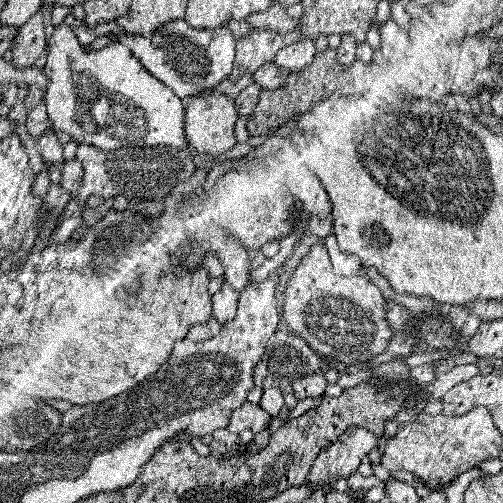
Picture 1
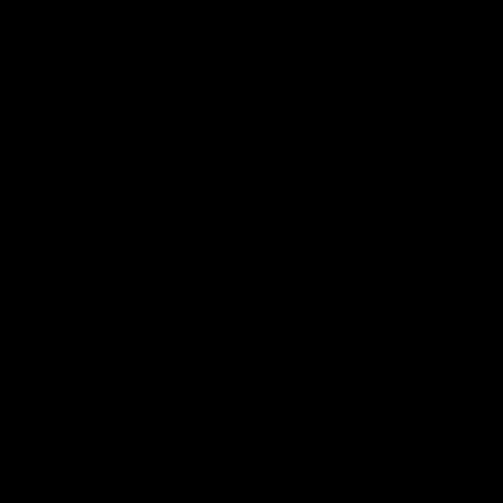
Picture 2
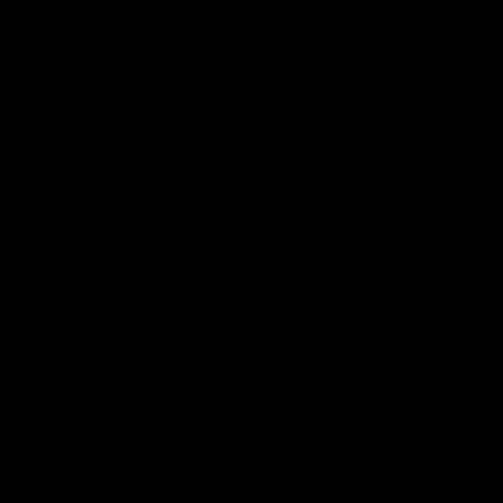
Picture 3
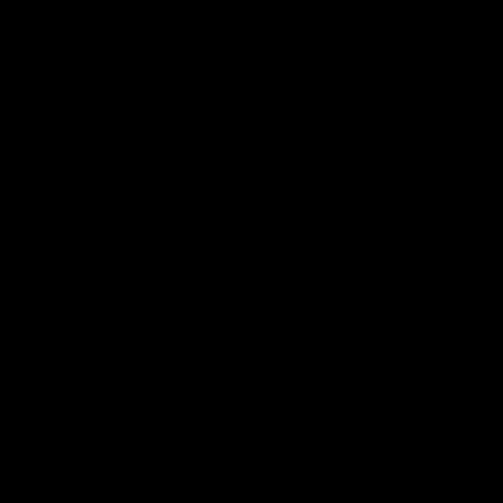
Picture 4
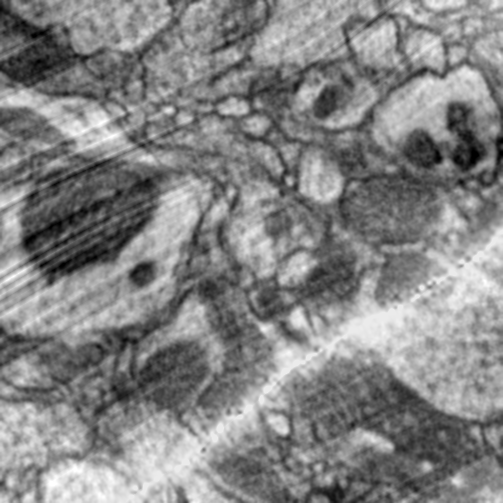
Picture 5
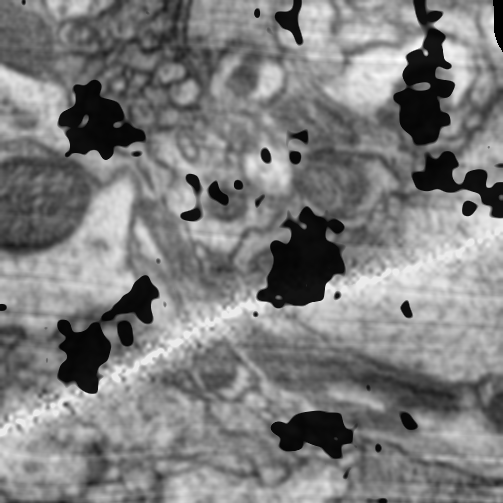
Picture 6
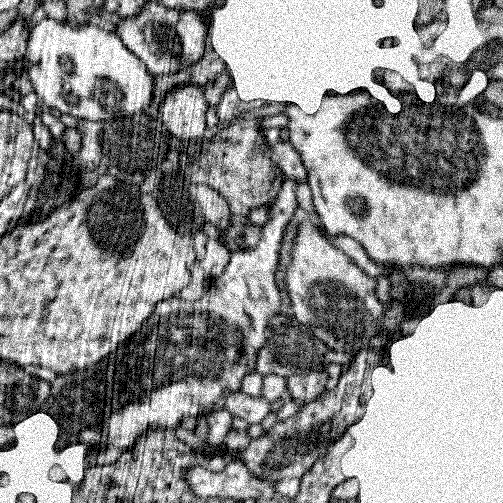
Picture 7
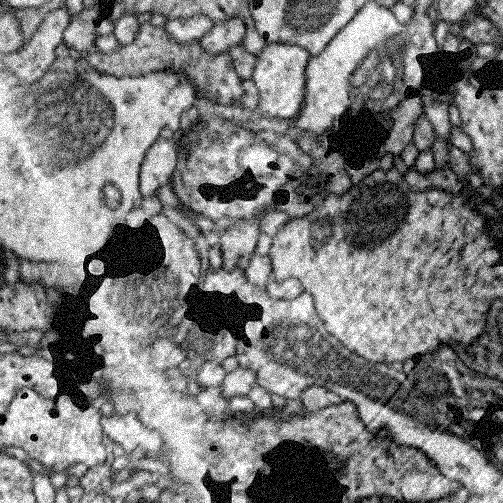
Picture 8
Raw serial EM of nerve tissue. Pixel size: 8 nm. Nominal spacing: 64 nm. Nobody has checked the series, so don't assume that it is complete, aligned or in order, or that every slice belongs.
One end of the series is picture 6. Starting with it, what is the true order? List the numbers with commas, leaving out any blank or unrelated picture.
6, 5, 7, 1, 8

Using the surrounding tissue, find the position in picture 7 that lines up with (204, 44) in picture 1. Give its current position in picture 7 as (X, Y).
(175, 22)

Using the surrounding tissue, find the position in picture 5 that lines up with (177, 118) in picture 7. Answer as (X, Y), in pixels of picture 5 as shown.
(329, 179)

